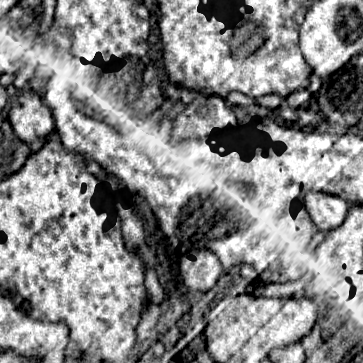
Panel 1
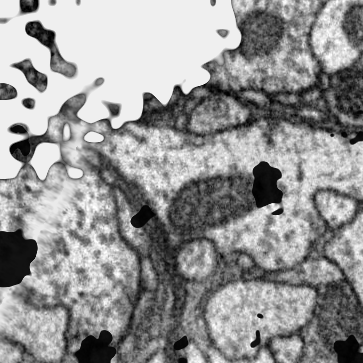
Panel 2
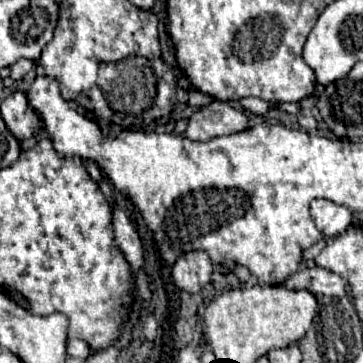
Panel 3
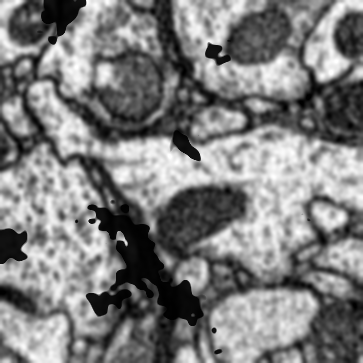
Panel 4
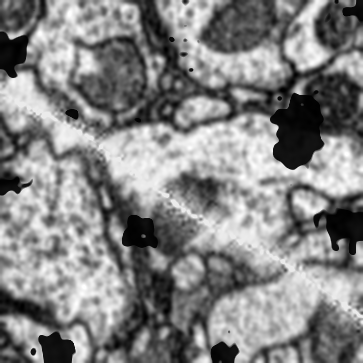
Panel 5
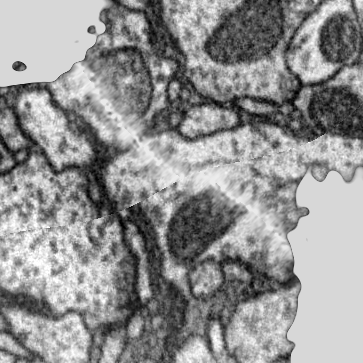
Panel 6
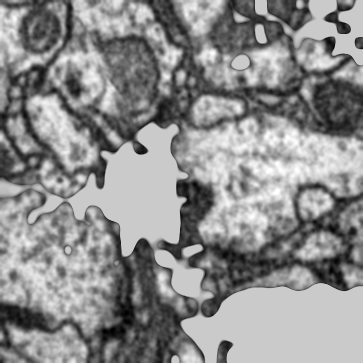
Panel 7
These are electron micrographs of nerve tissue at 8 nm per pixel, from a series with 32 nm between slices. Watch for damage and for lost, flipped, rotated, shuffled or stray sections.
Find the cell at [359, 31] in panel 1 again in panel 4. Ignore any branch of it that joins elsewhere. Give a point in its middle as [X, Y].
[344, 36]

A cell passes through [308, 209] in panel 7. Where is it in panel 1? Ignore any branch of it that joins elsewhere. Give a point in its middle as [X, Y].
[329, 211]

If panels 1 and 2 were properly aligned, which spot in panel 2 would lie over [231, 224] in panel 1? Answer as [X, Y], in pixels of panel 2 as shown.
[227, 211]

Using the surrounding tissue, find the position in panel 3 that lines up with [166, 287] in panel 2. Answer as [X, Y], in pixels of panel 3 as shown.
[162, 295]

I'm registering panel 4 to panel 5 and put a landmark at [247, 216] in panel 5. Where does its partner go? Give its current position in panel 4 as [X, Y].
[266, 226]

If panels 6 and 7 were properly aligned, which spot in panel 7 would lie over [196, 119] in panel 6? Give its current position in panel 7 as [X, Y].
[201, 108]

